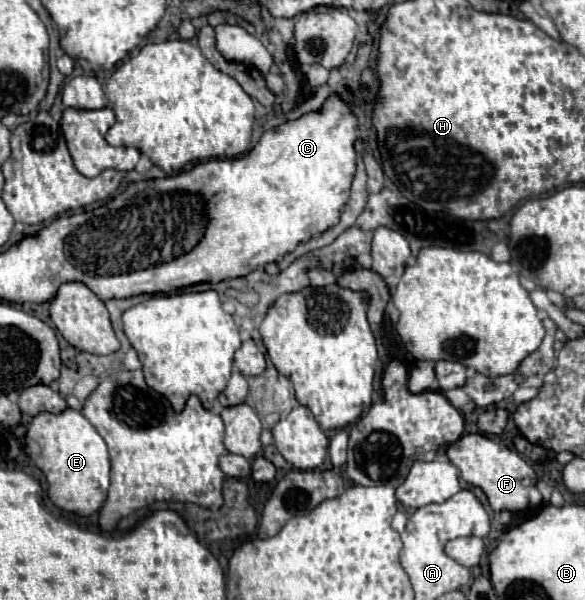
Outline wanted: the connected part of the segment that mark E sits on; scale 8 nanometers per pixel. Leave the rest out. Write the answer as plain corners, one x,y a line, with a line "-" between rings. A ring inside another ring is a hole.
66,408
60,414
36,414
28,424
26,444
28,456
46,474
50,486
48,496
58,508
80,516
90,516
100,510
110,486
110,458
106,442
82,412
-
34,442
40,446
40,454
34,452

